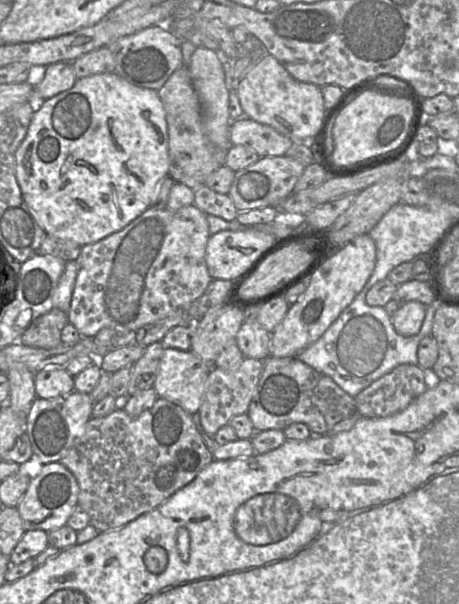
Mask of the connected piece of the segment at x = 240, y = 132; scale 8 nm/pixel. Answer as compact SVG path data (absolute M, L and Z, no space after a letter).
M246 116L231 122L230 142L232 145L249 147L260 157L284 156L294 144L292 139L273 127Z

